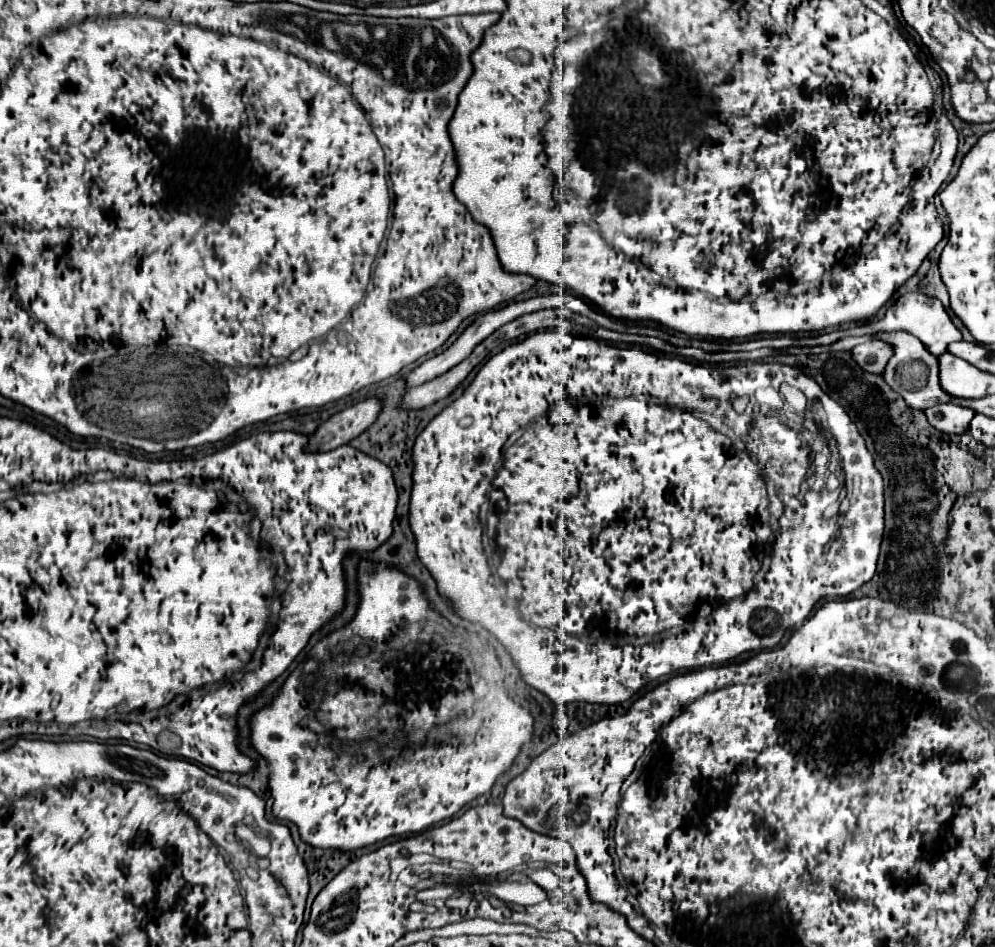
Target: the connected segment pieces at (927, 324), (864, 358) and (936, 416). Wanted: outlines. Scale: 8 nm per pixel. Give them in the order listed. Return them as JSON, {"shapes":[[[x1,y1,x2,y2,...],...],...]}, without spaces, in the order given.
{"shapes":[[[904,293,904,295,900,295,896,299,896,303,886,311,886,317,882,321,862,325,862,327,846,331,846,333,850,333,850,335,866,335,866,333,878,333,878,331,896,331,896,329,908,331,914,337,918,337,926,345,926,349,930,353,934,353,934,355,942,355,942,353,946,353,946,347,950,343,962,341,962,333,954,327,952,319,946,313,946,309,940,303,940,299,928,297,928,295,922,295,922,293]],[[870,339,858,347,852,349,854,361,870,371,870,373,882,373,886,369,886,363,890,359,890,355,894,355,894,347,890,347,890,343,880,341,880,339]],[[946,403,946,405,934,405,926,409,926,417,934,429,940,429,944,433,962,435,966,427,970,427,970,419,976,413,970,407]]]}

